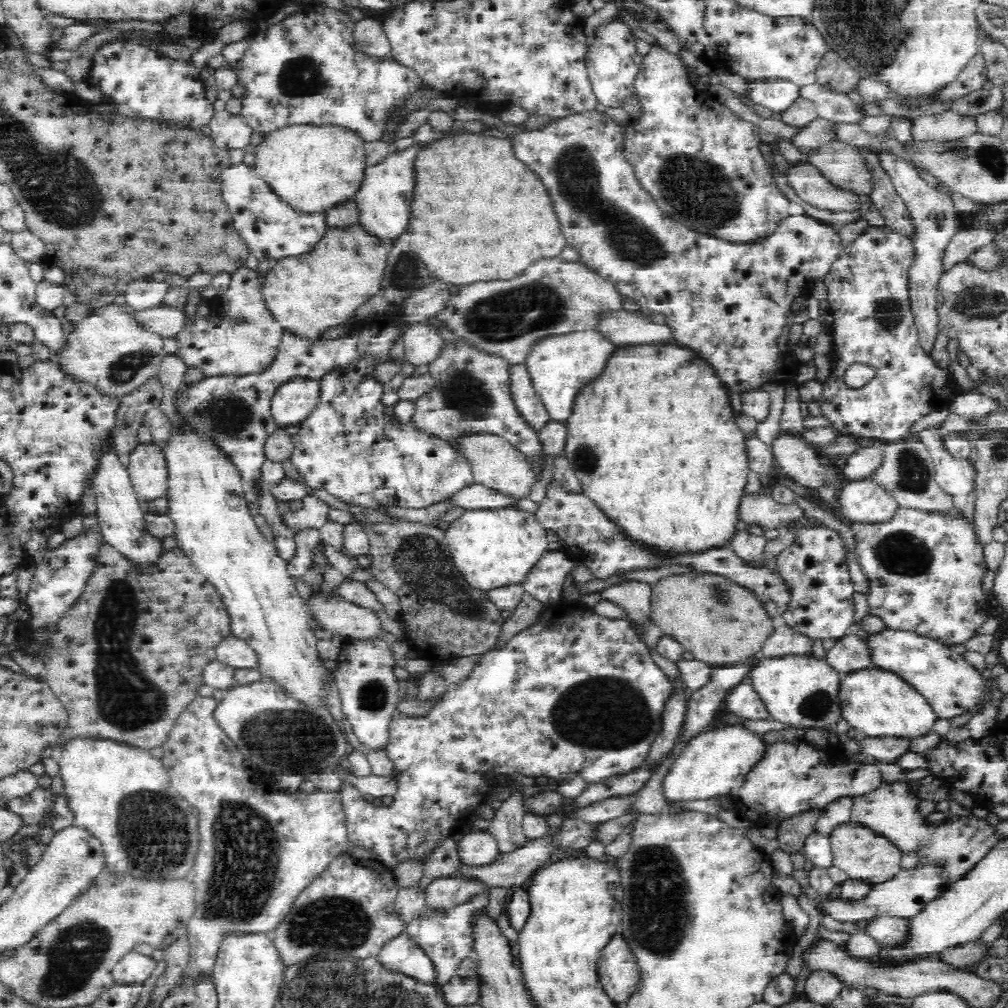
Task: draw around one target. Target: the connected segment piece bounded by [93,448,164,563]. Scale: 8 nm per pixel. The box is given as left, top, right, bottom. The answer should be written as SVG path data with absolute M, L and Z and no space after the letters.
M114 448L101 457L101 468L94 482L93 492L96 496L98 527L103 540L108 541L114 549L128 555L136 562L150 562L164 551L162 540L154 538L144 525L142 512L126 469L120 463Z

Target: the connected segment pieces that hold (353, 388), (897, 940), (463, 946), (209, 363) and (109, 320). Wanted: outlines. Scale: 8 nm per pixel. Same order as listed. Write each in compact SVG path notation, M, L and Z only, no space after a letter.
M360 360L355 364L350 364L346 368L335 368L332 372L328 372L326 376L320 379L319 401L315 409L299 423L298 432L292 435L294 450L292 450L291 462L296 471L305 479L304 484L310 489L327 490L328 493L336 498L344 501L351 506L360 506L365 509L380 510L382 506L402 506L402 508L428 508L428 506L436 505L438 502L446 501L455 490L464 489L466 486L474 484L474 478L467 462L462 459L448 443L438 438L430 437L428 434L418 432L410 422L402 424L384 413L384 405L381 401L383 385L373 379L374 364L369 360Z
M874 916L862 923L866 934L870 935L878 945L885 948L900 946L906 940L908 922L898 916Z
M486 888L451 907L424 905L418 911L416 918L412 919L406 927L405 932L411 940L416 942L435 963L437 982L434 985L439 988L457 976L456 970L465 959L470 958L474 963L478 962L479 957L475 950L475 919L487 913L488 900L490 900L490 892Z
M244 266L231 273L231 282L224 294L218 295L206 303L211 313L183 314L183 327L175 334L176 352L173 356L181 358L187 368L198 368L203 374L210 377L217 376L244 376L263 371L276 356L283 328L272 315L272 311L266 306L262 297L262 278L256 271Z
M112 302L74 323L72 332L65 334L65 343L52 354L57 368L74 382L91 384L100 394L119 399L156 376L167 354L163 349L164 338L140 328L126 312L127 308Z

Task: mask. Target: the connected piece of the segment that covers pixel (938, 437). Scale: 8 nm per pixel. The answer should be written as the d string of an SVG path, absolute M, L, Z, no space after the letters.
M936 428L922 429L919 439L929 451L935 465L935 480L940 488L952 496L955 505L963 509L967 505L968 494L976 488L975 457L979 452L974 448L967 459L954 459L942 445L943 433Z

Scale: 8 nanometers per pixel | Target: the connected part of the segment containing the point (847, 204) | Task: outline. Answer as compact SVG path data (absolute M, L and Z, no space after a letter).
M805 161L790 165L785 176L796 194L818 210L828 210L834 214L848 212L858 216L858 219L876 210L869 195L859 195L854 191L834 186L816 167L810 166Z

